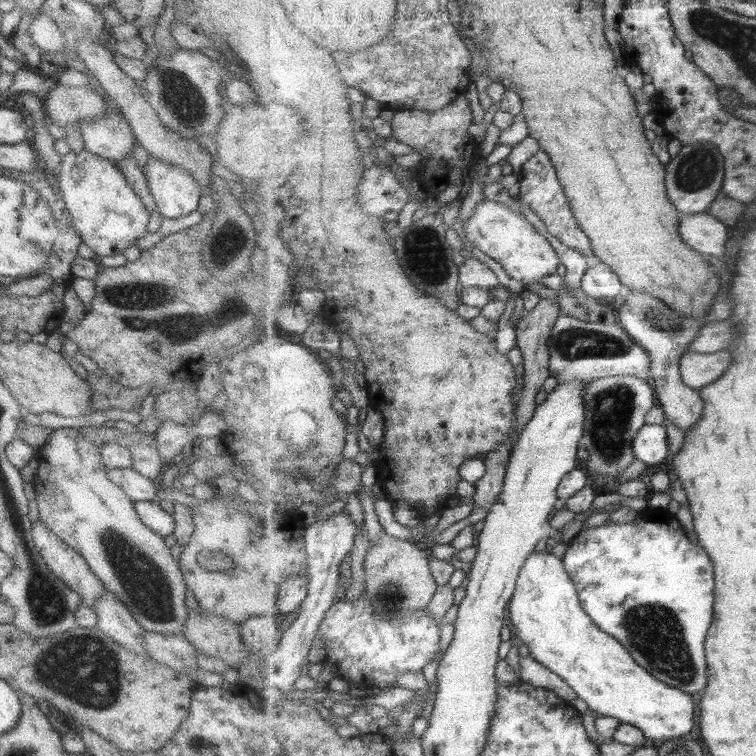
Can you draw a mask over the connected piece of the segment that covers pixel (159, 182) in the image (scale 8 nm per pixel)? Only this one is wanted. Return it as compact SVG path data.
M150 154L146 166L141 168L146 175L156 208L163 217L178 218L198 210L203 189L192 178L192 174Z

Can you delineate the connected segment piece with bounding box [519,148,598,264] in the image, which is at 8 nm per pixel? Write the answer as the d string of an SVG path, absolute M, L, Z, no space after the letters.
M544 148L539 151L529 160L526 161L522 167L520 175L520 198L529 204L531 209L541 217L541 220L547 225L548 231L556 236L572 249L582 252L592 264L598 264L598 257L592 246L592 239L590 235L581 227L580 221L574 214L572 204L566 189L561 181L561 176L558 175L556 165L554 165L550 153Z

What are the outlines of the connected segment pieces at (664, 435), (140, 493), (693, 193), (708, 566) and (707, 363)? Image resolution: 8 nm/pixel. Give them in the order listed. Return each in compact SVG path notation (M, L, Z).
M647 424L640 431L634 446L637 458L645 462L650 471L658 469L658 464L667 462L672 456L668 430L659 424Z
M133 467L107 469L108 478L117 484L134 502L155 501L157 499L155 481L142 476Z
M713 141L683 145L680 154L672 158L666 165L666 169L668 169L666 178L668 192L683 218L700 212L708 213L710 206L716 202L718 194L723 191L726 182L726 159L721 148L718 148Z
M648 508L634 522L612 523L582 530L570 543L565 563L577 584L586 612L594 616L597 625L618 637L638 664L649 669L654 676L684 692L706 691L709 678L709 660L706 640L716 620L717 573L713 557L700 544L690 541L690 536L674 513L665 509Z
M732 351L687 352L682 358L682 374L691 388L702 390L721 380L734 364Z

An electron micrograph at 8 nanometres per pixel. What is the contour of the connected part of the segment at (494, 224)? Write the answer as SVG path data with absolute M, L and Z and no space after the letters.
M486 198L476 214L465 221L467 238L488 257L496 260L512 278L524 284L528 290L540 280L558 273L562 264L556 248L550 244L550 240L536 230L536 226L520 212L514 211L507 205Z

